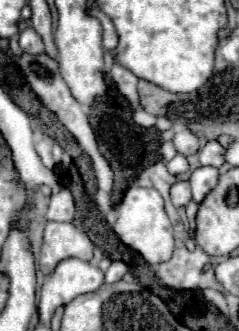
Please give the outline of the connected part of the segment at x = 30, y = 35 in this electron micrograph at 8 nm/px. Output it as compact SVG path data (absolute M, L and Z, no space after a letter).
M28 26L28 28L20 34L20 48L22 48L22 52L28 52L28 54L40 54L40 52L44 52L42 38L36 34L34 28Z

